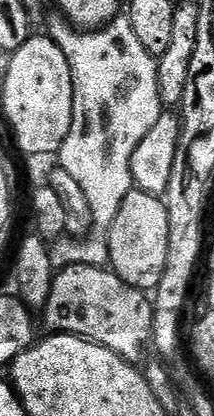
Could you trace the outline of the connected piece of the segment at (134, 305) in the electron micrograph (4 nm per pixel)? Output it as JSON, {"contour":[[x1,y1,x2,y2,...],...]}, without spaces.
{"contour":[[92,265,63,267,55,274,48,305,40,318,46,322,46,331,59,335,75,335,89,343,112,349,127,363,141,364,146,347,151,346,154,305,147,292,125,283,113,270]]}

